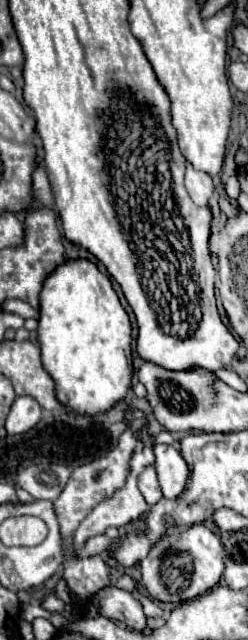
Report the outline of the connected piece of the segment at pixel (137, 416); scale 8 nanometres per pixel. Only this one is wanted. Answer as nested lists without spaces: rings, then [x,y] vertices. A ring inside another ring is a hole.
[[[130,410],[126,412],[126,424],[128,428],[122,432],[120,440],[118,440],[118,446],[114,450],[110,450],[106,456],[100,456],[84,466],[78,466],[72,474],[70,474],[70,480],[68,484],[64,486],[62,494],[58,496],[58,500],[54,502],[54,510],[56,510],[56,516],[58,516],[58,522],[60,522],[60,530],[68,542],[68,538],[76,532],[78,524],[92,512],[92,508],[96,504],[100,504],[102,500],[110,498],[116,490],[120,490],[124,484],[126,484],[126,478],[130,474],[130,458],[138,446],[138,432],[148,424],[146,422],[146,412],[144,410]]]

